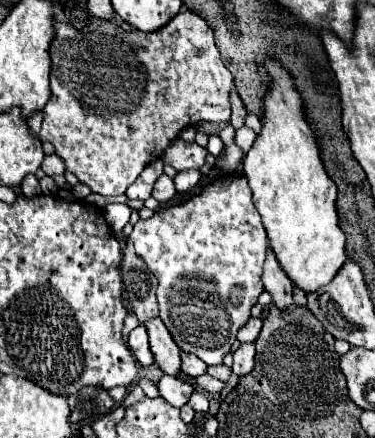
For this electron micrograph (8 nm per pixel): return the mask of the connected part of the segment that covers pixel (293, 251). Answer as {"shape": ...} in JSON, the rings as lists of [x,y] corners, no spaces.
{"shape":[[[267,61],[267,71],[273,77],[273,85],[269,89],[269,95],[265,97],[265,115],[263,115],[263,129],[257,137],[255,145],[247,153],[243,161],[243,171],[249,181],[251,193],[253,193],[253,205],[261,215],[263,227],[269,237],[269,247],[273,249],[281,269],[285,269],[287,277],[293,281],[293,285],[301,291],[315,293],[317,289],[325,287],[345,265],[345,235],[339,227],[339,215],[335,209],[337,199],[337,187],[331,181],[331,177],[325,173],[321,159],[319,159],[319,147],[315,141],[315,133],[311,131],[309,123],[303,115],[303,101],[293,87],[293,79],[277,61]]]}

